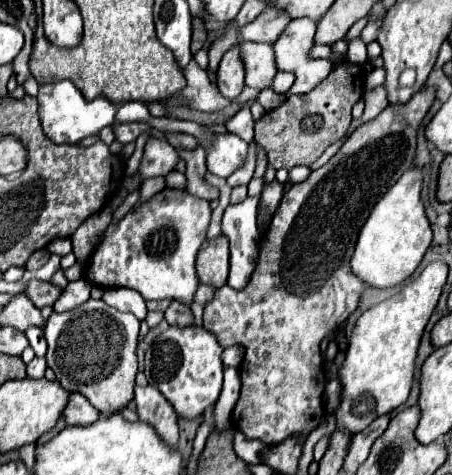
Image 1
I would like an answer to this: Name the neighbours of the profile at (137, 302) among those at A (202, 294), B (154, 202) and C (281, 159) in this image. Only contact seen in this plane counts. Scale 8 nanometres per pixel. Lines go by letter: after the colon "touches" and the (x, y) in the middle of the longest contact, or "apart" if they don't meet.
A: apart
B: touches (128, 287)
C: apart

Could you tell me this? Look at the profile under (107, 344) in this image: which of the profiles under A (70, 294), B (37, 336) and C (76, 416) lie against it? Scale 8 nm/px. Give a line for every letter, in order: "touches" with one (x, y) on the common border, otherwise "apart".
A: touches (72, 308)
B: touches (46, 342)
C: touches (88, 401)

